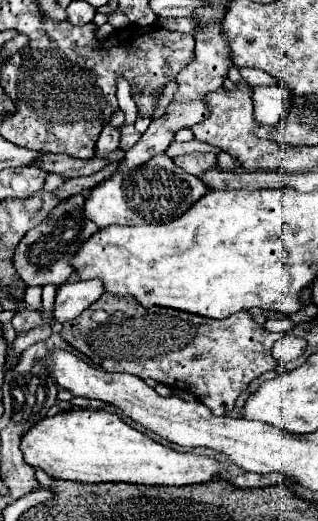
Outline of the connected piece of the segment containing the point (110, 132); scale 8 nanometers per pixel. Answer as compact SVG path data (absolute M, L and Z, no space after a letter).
M106 125L100 139L98 139L98 143L96 143L96 153L106 159L116 149L120 149L120 131Z

